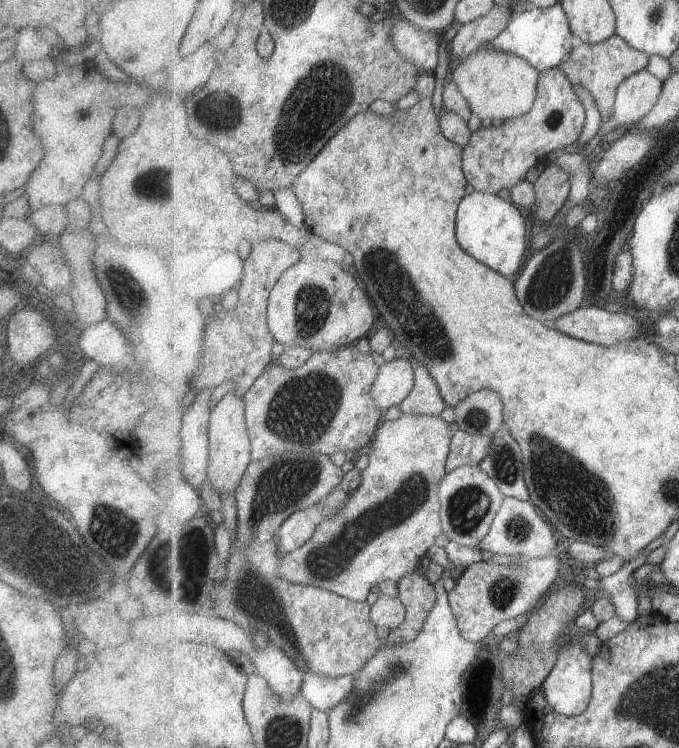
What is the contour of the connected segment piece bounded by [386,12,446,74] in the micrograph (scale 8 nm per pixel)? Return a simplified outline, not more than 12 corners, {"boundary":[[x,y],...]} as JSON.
{"boundary":[[391,18],[395,50],[426,74],[445,35]]}

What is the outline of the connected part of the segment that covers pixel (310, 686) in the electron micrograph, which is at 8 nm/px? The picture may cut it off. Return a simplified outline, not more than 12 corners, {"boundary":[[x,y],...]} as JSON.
{"boundary":[[305,674],[301,695],[328,713],[353,688],[355,675]]}

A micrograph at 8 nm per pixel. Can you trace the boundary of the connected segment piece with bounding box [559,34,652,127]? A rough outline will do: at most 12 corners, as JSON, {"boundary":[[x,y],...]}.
{"boundary":[[615,34],[559,64],[609,127],[619,86],[652,55]]}

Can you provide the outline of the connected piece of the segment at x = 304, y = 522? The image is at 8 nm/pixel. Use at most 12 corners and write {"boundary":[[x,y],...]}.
{"boundary":[[317,508],[299,510],[278,528],[278,553],[311,540]]}

